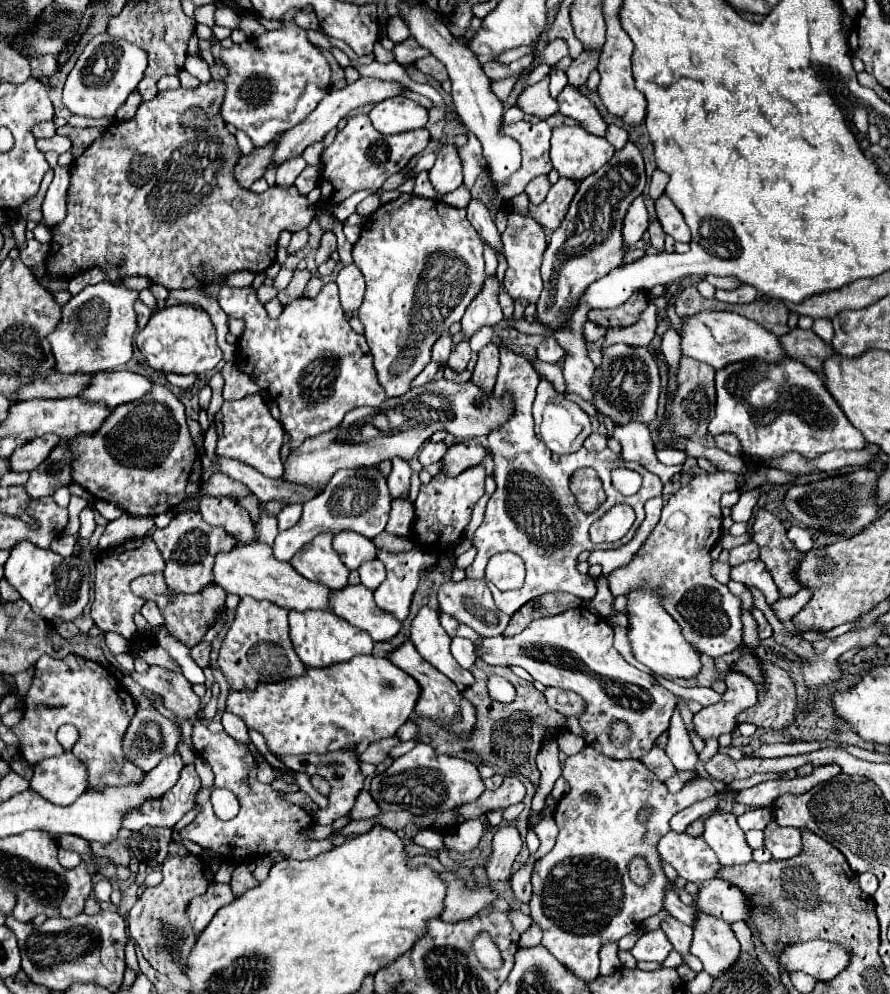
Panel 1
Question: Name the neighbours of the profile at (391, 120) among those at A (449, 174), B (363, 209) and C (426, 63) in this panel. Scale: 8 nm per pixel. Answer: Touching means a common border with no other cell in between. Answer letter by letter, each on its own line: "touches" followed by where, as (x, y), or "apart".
A: apart
B: apart
C: apart

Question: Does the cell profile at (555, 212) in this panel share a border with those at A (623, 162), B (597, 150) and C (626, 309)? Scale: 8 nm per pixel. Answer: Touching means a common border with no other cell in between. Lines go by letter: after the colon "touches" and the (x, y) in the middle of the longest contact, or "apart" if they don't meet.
A: touches (568, 207)
B: touches (569, 179)
C: apart

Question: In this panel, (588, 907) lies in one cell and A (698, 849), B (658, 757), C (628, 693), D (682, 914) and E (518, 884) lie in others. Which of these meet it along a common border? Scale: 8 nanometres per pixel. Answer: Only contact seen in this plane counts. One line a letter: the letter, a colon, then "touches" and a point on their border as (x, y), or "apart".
A: touches (657, 844)
B: touches (650, 771)
C: touches (611, 757)
D: touches (663, 894)
E: touches (531, 882)

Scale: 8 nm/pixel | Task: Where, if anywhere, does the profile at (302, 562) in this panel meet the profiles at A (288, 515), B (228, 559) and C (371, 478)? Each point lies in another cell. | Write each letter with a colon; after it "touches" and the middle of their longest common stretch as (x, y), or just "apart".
A: apart
B: touches (309, 579)
C: touches (310, 541)

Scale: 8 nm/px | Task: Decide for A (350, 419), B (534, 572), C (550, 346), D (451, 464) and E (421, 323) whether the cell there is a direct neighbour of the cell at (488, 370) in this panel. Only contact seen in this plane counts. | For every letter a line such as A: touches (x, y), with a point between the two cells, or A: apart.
A: touches (480, 388)
B: touches (497, 370)
C: apart
D: apart
E: apart

